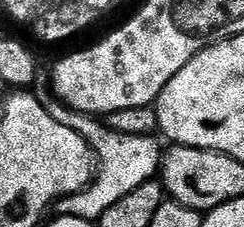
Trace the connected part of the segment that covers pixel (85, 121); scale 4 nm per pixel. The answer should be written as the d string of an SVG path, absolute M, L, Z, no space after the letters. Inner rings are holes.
M50 98L45 101L48 114L56 118L56 122L64 122L72 130L76 130L94 148L94 155L100 161L100 176L103 181L115 184L118 190L133 186L144 180L153 180L159 175L163 145L158 145L159 137L141 136L134 132L129 136L126 132L117 132L114 128L105 128L101 119L86 115L85 112L76 112L73 108L66 107L61 100ZM158 139L158 140L157 140ZM126 184L126 185L125 185Z

